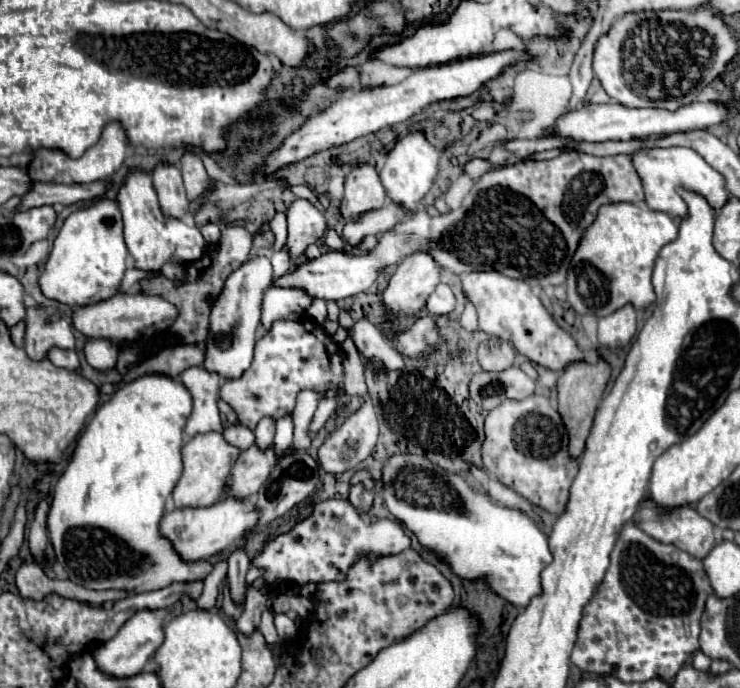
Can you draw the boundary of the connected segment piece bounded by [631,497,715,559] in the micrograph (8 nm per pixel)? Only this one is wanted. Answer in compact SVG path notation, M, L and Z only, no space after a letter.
M643 499L631 519L639 529L643 529L647 535L651 535L653 539L661 541L661 543L673 543L677 549L683 549L687 553L691 553L693 557L703 559L711 547L715 545L715 535L713 535L713 525L709 519L701 517L693 505L681 505L681 507L659 507L657 503L653 503L651 499Z

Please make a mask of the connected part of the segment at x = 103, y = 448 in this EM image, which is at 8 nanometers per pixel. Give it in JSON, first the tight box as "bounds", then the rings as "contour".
{"bounds":[47,373,213,593],"contour":[[[153,373],[123,385],[95,411],[77,441],[71,463],[55,483],[53,503],[47,517],[57,563],[63,565],[71,581],[99,591],[123,589],[129,593],[145,593],[163,589],[173,581],[199,581],[213,571],[209,561],[183,561],[171,541],[159,533],[165,497],[171,495],[183,471],[183,427],[191,409],[191,393],[181,381]]]}

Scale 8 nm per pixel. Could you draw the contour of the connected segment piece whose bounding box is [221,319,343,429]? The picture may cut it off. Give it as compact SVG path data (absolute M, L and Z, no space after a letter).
M313 319L275 321L273 327L255 343L251 367L237 379L227 379L221 387L221 399L233 407L239 423L255 429L263 415L283 417L295 409L295 397L301 389L315 389L321 395L331 389L343 389L343 357L337 343L325 335Z

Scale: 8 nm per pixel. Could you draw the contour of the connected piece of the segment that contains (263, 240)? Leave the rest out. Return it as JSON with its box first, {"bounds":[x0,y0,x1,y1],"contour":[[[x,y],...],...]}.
{"bounds":[253,223,275,251],"contour":[[[261,223],[253,233],[253,251],[259,247],[273,247],[273,241],[275,241],[275,235],[269,223]]]}

